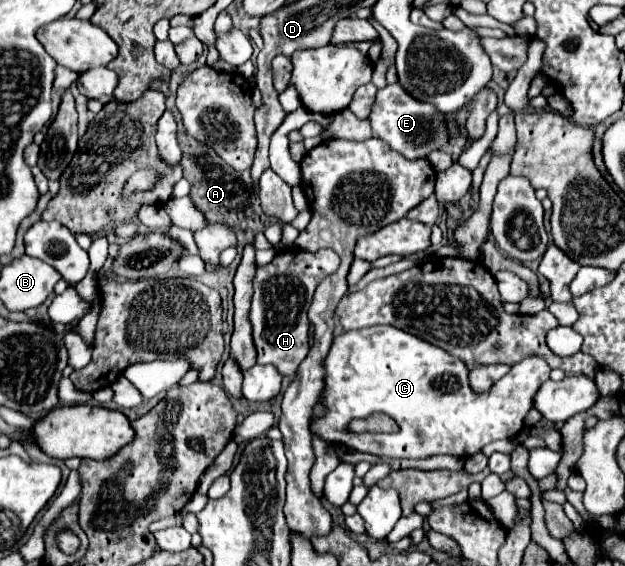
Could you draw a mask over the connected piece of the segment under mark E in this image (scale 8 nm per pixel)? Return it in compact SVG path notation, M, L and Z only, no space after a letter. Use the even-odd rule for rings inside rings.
M388 84L386 88L378 90L376 100L372 104L370 116L374 136L382 138L390 144L392 150L400 152L406 158L426 158L432 150L446 144L446 128L444 128L444 114L438 114L438 110L432 104L424 104L414 100L404 92L398 84Z

